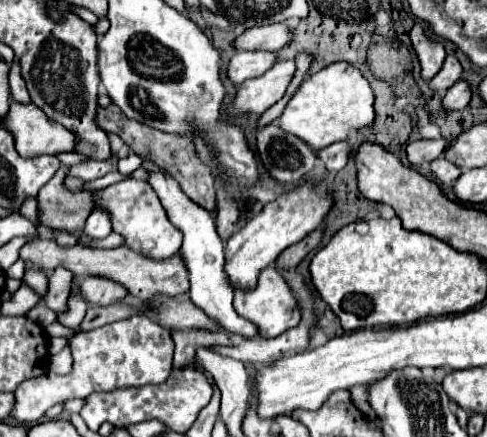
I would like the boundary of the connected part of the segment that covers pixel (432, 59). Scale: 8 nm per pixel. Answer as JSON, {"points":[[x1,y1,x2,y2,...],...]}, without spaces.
{"points":[[415,23,413,29,409,31,409,39,411,39,411,45,421,63,421,77,425,81,429,81,431,77,435,77,441,71,443,61,445,61,445,49,441,43,427,39,423,33,423,27,419,23]]}

